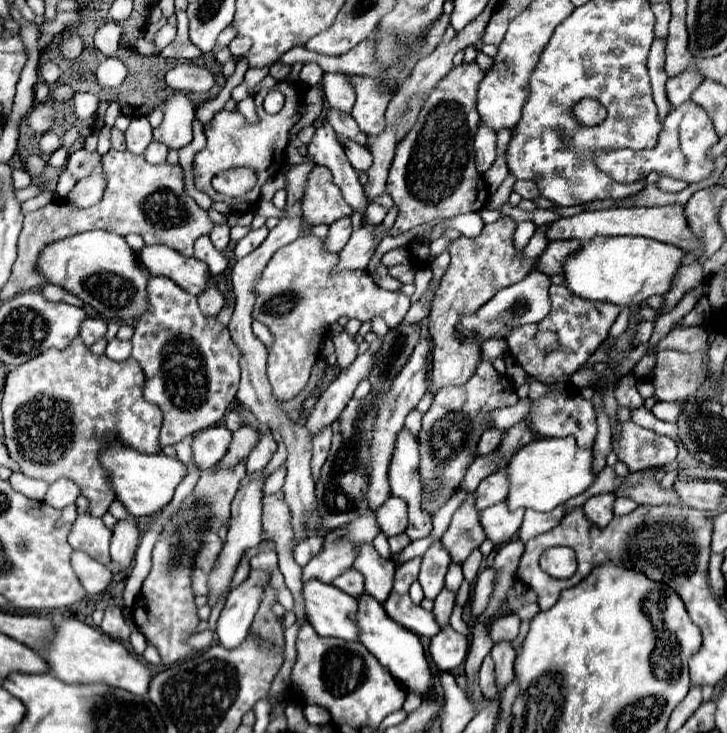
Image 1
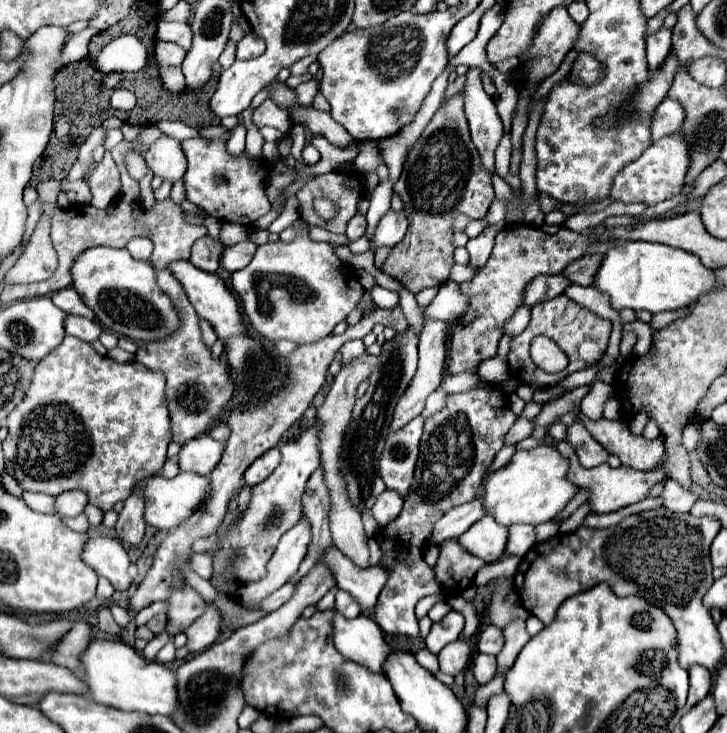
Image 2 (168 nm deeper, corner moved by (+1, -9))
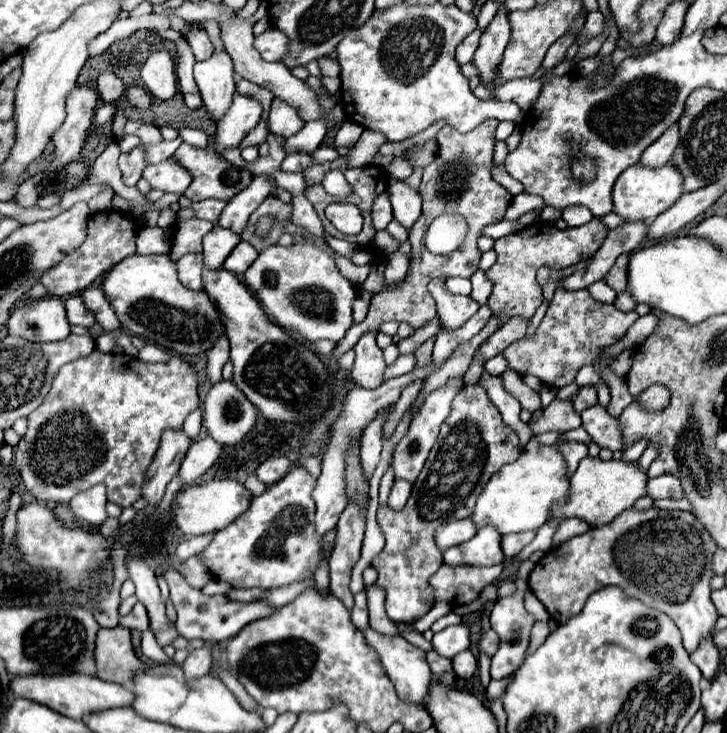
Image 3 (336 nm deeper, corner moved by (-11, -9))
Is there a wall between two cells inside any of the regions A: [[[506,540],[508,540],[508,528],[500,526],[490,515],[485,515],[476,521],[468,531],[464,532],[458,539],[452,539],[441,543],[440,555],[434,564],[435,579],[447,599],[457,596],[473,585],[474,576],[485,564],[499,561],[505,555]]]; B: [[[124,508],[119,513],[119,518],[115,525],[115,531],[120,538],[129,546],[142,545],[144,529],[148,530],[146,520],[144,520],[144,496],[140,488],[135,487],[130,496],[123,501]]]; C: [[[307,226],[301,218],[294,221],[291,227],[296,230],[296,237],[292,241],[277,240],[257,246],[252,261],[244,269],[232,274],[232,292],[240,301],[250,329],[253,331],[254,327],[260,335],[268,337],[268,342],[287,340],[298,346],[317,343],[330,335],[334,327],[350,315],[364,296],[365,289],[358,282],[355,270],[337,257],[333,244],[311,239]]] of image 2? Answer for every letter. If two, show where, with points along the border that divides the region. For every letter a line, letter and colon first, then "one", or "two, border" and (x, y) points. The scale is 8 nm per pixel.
A: two, border (457, 540), (456, 543), (463, 550), (475, 555), (485, 563)
B: one
C: one

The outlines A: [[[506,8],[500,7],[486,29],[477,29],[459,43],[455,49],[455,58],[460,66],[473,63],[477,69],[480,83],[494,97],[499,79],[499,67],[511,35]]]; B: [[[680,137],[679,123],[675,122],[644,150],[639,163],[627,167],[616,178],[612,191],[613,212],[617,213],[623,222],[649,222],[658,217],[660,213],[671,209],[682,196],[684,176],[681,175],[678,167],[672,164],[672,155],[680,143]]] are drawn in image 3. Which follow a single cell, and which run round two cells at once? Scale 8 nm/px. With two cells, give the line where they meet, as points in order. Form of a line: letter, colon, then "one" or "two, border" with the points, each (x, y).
A: two, border (484, 29), (480, 35), (479, 43), (473, 52), (472, 61)
B: two, border (671, 160), (659, 166), (650, 166), (640, 162)

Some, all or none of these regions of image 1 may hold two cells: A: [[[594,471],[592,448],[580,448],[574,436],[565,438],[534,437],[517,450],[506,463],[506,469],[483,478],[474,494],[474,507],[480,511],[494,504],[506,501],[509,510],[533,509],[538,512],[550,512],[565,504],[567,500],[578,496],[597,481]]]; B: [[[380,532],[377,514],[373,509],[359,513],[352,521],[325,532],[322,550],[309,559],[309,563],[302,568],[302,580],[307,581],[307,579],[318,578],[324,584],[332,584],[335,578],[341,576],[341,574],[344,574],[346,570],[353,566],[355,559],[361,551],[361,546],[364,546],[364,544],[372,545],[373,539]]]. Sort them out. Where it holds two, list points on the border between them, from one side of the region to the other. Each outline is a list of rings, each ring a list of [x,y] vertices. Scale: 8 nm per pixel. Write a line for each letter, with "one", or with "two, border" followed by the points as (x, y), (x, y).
A: two, border (505, 470), (509, 481), (508, 493), (505, 496), (506, 500)
B: one

